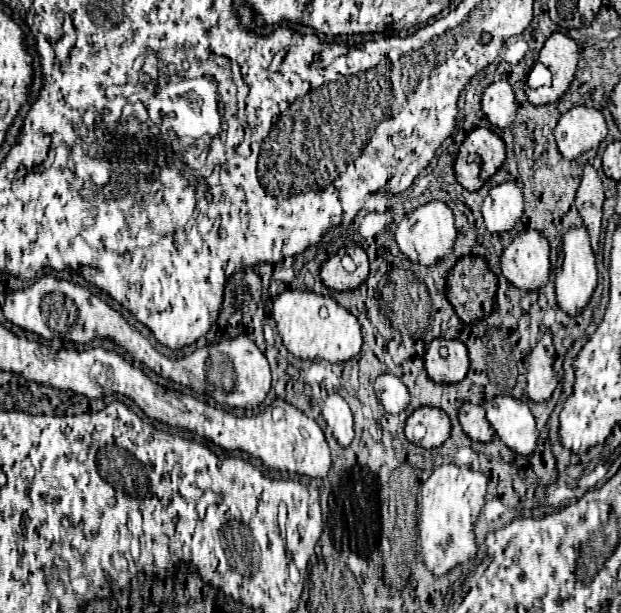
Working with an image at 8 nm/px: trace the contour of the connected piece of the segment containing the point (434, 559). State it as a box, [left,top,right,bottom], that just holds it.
[418,465,486,575]

